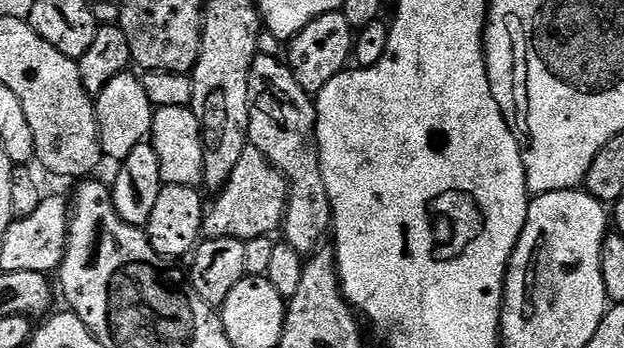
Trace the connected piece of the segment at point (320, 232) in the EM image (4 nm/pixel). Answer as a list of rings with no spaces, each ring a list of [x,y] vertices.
[[[257,53],[254,64],[250,68],[250,84],[248,85],[248,107],[250,108],[250,124],[248,140],[250,145],[258,148],[284,173],[290,187],[288,191],[288,207],[284,213],[282,227],[283,241],[290,244],[299,254],[308,256],[321,245],[324,237],[329,237],[332,230],[332,205],[326,192],[326,184],[322,180],[320,167],[320,147],[316,144],[316,104],[313,95],[307,94],[294,80],[294,72],[287,61]]]

